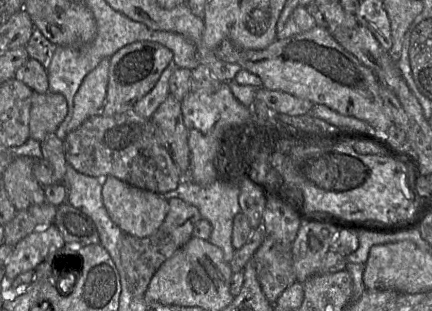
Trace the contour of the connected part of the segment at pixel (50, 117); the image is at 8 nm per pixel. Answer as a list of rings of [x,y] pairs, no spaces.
[[[34,92],[30,109],[30,138],[42,142],[49,134],[56,133],[67,112],[67,100],[62,94]]]

